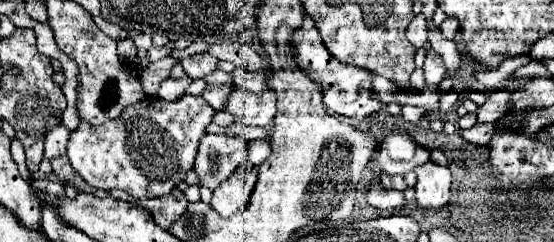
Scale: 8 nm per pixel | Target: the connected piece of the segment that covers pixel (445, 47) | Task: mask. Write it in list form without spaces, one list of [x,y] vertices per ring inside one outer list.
[[[427,24],[428,29],[428,42],[432,44],[432,48],[442,56],[446,68],[448,68],[448,74],[456,74],[460,68],[462,68],[462,62],[464,62],[464,56],[458,52],[458,46],[454,40],[444,40],[440,30],[436,28],[435,24]]]

